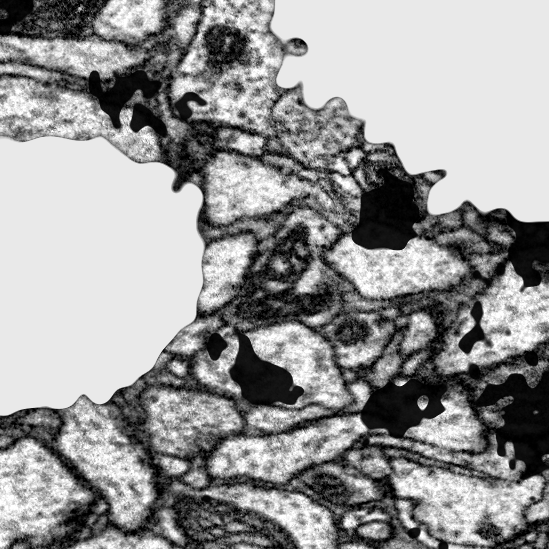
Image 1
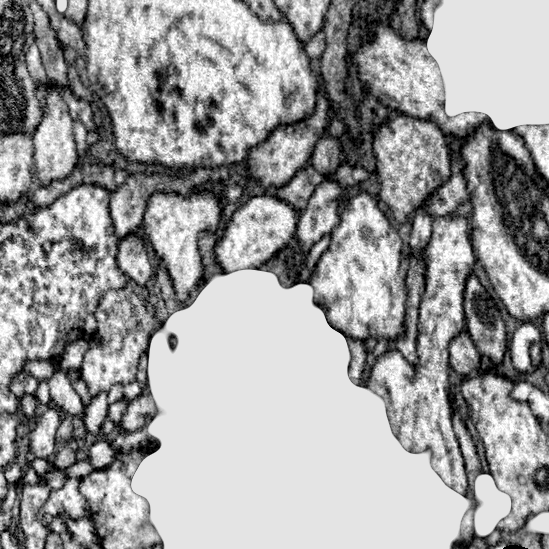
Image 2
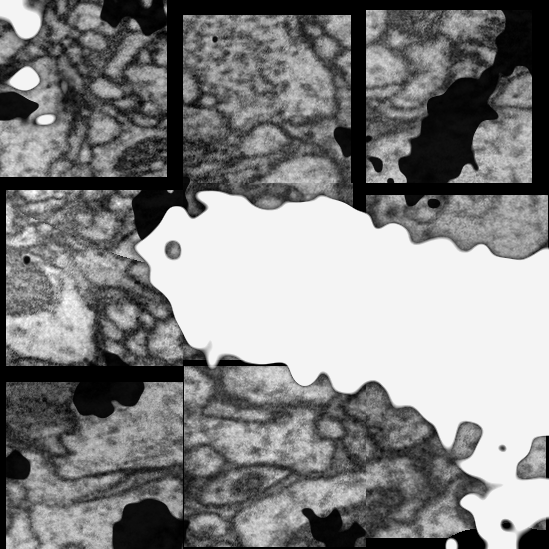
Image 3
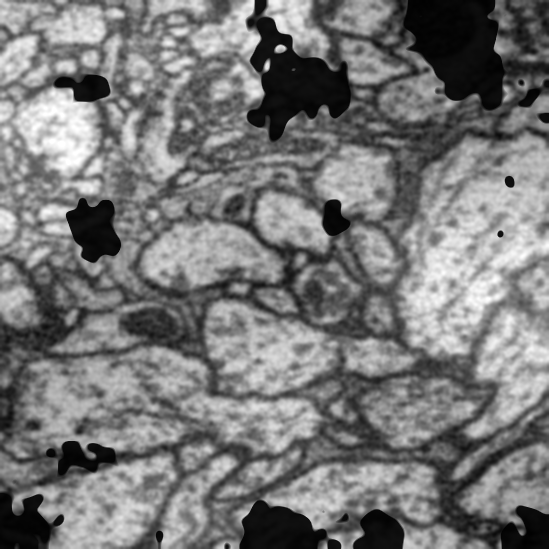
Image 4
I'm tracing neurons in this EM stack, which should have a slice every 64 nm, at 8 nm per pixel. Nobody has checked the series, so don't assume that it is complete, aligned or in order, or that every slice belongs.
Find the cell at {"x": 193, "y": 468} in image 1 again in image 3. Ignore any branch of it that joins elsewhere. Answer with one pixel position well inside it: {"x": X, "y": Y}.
{"x": 359, "y": 443}

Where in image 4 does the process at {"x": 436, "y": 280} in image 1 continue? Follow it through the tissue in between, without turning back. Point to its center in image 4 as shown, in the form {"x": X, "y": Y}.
{"x": 192, "y": 256}

